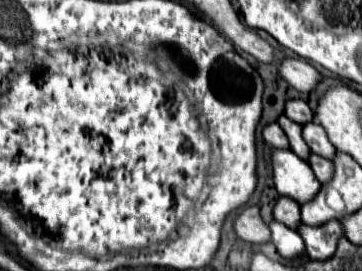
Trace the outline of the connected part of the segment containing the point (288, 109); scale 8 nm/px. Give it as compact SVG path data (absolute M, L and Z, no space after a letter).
M291 98L285 104L285 116L295 120L297 124L305 124L305 120L313 120L313 110L301 98Z

